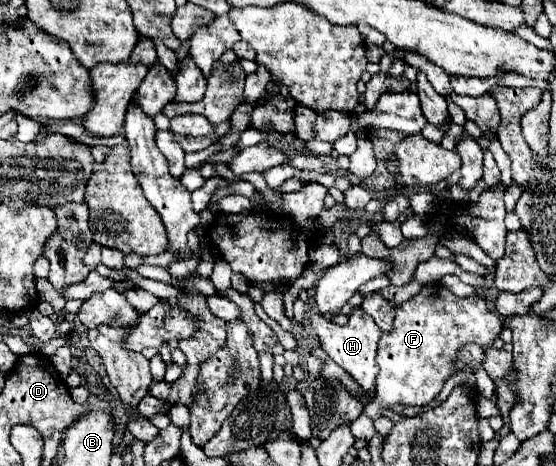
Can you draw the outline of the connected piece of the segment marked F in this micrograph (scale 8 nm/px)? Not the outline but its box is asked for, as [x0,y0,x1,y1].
[363,284,501,418]

